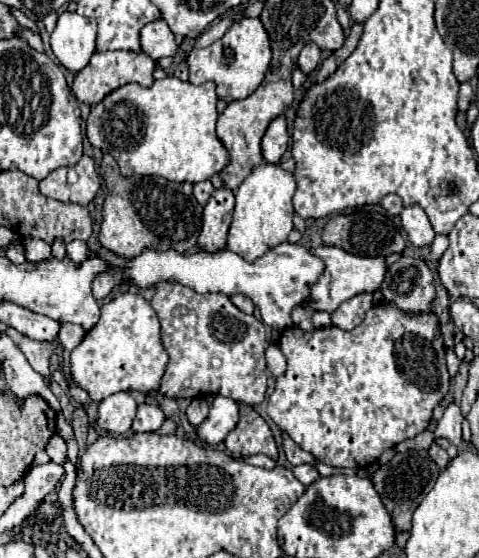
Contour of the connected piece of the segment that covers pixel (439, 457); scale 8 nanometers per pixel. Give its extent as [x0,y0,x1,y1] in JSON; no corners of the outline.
[428,444,450,470]

